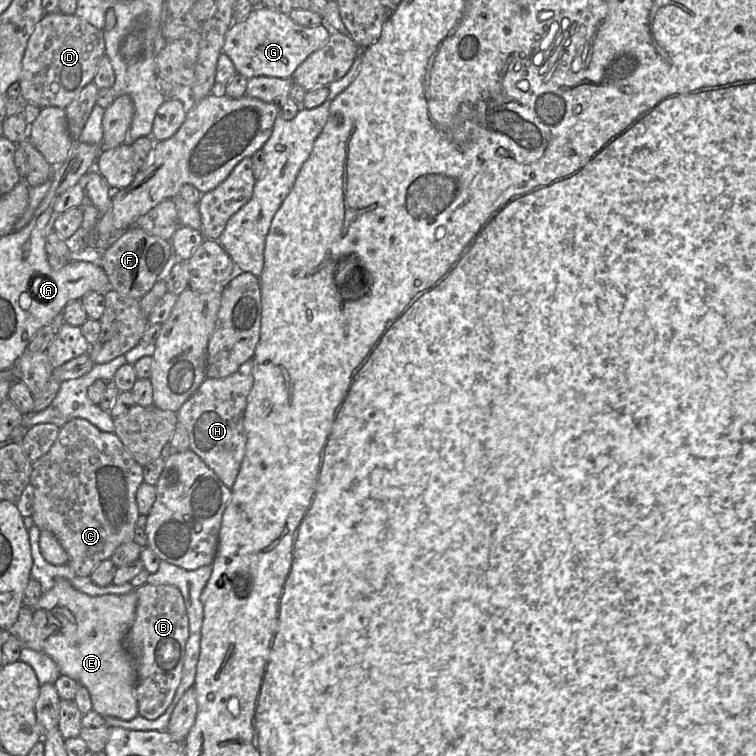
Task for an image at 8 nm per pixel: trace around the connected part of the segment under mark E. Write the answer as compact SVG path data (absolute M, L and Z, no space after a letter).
M57 579L53 588L32 605L22 606L18 619L9 633L16 636L23 647L48 655L58 666L61 675L76 680L89 691L92 710L101 716L131 720L139 715L136 697L137 671L134 660L125 647L125 637L136 615L137 595L131 591L123 595L90 596L75 589L65 579Z

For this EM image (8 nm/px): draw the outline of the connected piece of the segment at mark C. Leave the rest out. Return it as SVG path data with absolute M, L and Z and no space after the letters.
M73 419L61 427L59 435L50 450L40 459L33 462L30 484L34 488L34 512L32 514L34 524L42 531L51 532L58 539L69 556L67 565L75 572L75 574L82 577L90 577L93 570L102 561L112 558L117 548L123 544L134 541L136 524L141 515L138 510L136 496L137 491L143 482L144 468L134 460L115 433L101 431L86 419Z

